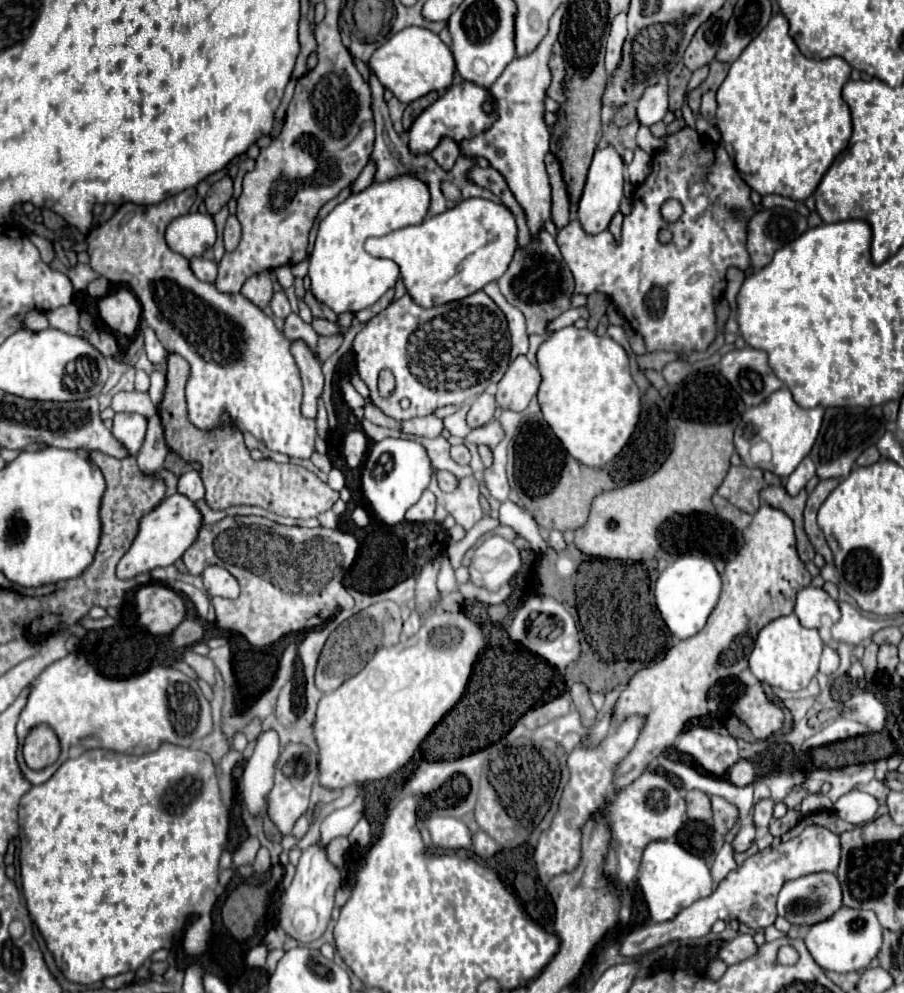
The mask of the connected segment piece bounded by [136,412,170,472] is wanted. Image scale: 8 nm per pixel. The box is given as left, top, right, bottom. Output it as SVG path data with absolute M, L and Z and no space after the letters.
M158 412L148 420L148 432L144 438L144 444L140 448L140 452L136 454L138 466L142 468L142 472L158 472L164 464L164 458L168 454L168 444L162 432L162 422Z

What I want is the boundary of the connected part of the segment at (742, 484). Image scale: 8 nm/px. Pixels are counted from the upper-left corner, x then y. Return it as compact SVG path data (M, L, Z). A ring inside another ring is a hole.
M732 466L722 486L718 488L718 494L744 512L756 512L760 506L762 488L764 488L764 478L760 468Z

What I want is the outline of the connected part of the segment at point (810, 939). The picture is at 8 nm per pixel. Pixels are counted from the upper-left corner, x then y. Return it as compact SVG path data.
M842 906L830 918L808 926L804 944L806 944L808 952L812 954L814 962L824 970L832 970L832 972L840 972L840 974L862 972L876 958L876 954L882 946L883 931L884 928L872 910L854 910L854 908Z

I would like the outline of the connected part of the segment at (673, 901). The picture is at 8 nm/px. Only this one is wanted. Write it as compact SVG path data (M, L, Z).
M654 840L644 850L638 886L644 894L652 921L664 922L664 920L674 918L682 908L694 904L696 900L710 896L712 876L710 876L710 868L706 866L704 858L698 858L686 852L678 842Z

